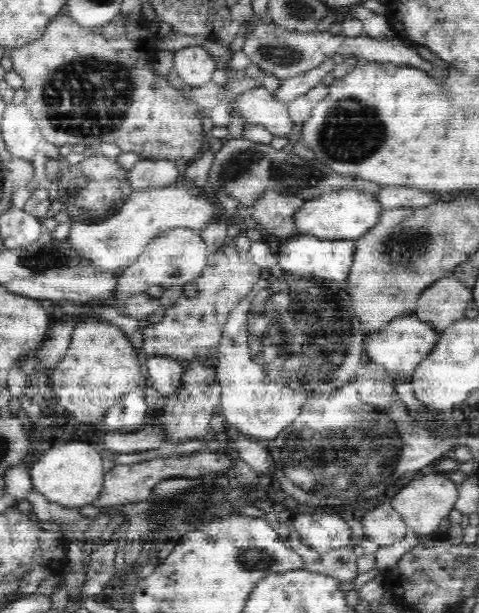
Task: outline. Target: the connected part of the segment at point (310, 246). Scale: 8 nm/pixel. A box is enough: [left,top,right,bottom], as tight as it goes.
[277,234,356,282]

